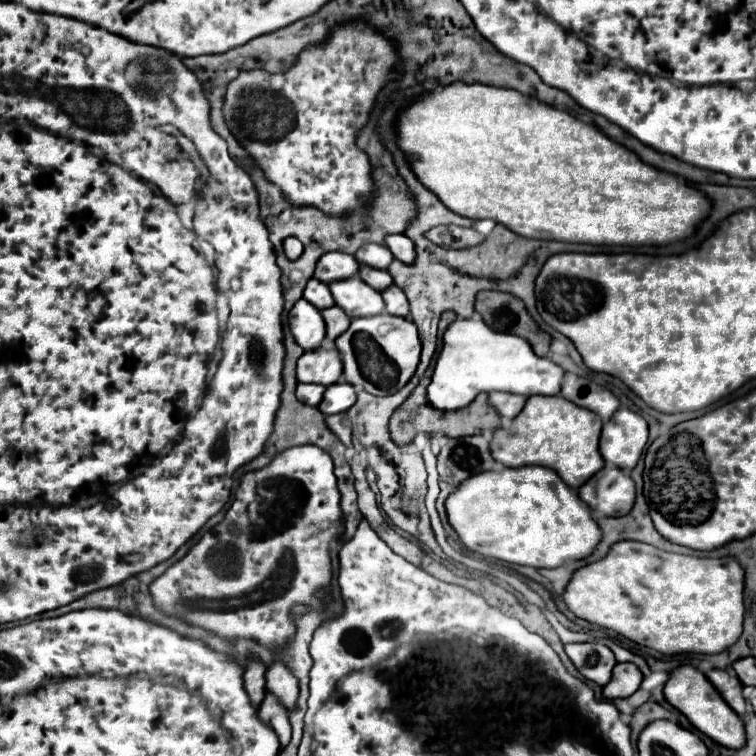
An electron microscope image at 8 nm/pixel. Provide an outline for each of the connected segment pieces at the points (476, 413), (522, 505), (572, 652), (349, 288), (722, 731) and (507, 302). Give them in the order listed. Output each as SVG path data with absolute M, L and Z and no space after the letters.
M427 372L423 376L423 380L419 382L419 386L411 392L411 396L405 400L403 406L399 406L389 422L389 432L391 438L395 440L395 444L409 444L415 436L415 432L443 432L445 436L451 438L461 438L461 436L469 436L469 434L479 434L481 430L495 430L501 426L501 416L495 412L495 408L489 404L487 394L479 394L469 406L459 408L459 410L451 410L451 412L439 412L435 408L431 408L431 404L427 404L427 386L429 386L431 374Z
M543 466L503 468L499 472L481 472L479 476L471 476L471 480L463 480L463 484L459 484L449 494L449 498L445 500L445 510L449 524L471 552L509 564L521 564L531 568L557 568L565 562L589 556L601 540L601 530L591 518L587 504L581 502L577 492L571 490L551 468Z
M585 642L585 644L567 644L567 656L579 670L579 674L599 686L611 680L611 670L617 664L613 652L605 644Z
M359 276L339 280L329 284L331 294L335 298L335 304L347 312L351 318L363 318L363 316L377 316L383 312L385 304L377 290L373 290L369 284L363 284Z
M679 666L671 672L667 684L665 684L665 698L671 706L675 706L679 712L683 712L689 722L703 734L707 734L713 742L725 746L725 748L743 748L747 744L745 724L735 712L729 708L729 704L719 696L719 692L713 688L713 684L693 666Z
M485 290L477 294L475 310L481 314L483 322L489 328L497 332L517 334L531 344L537 356L547 356L549 346L551 346L551 336L535 324L523 300L505 292Z

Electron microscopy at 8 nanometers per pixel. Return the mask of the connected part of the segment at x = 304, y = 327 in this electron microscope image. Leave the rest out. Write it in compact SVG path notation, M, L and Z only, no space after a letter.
M299 300L289 312L289 328L295 342L303 350L315 350L325 338L325 322L321 312L307 300Z

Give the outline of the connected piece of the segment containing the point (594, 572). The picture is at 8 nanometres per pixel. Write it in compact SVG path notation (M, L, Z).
M643 542L613 544L605 558L575 570L563 602L581 620L609 628L661 654L719 654L735 644L743 632L743 568L733 558L695 558L663 552Z

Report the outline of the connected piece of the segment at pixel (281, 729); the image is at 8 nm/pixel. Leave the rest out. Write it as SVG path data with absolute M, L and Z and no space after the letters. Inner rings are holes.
M267 694L263 704L259 706L259 718L263 718L265 724L271 724L271 728L275 728L275 734L279 736L281 748L285 748L291 740L289 716L287 716L287 710L271 694Z

